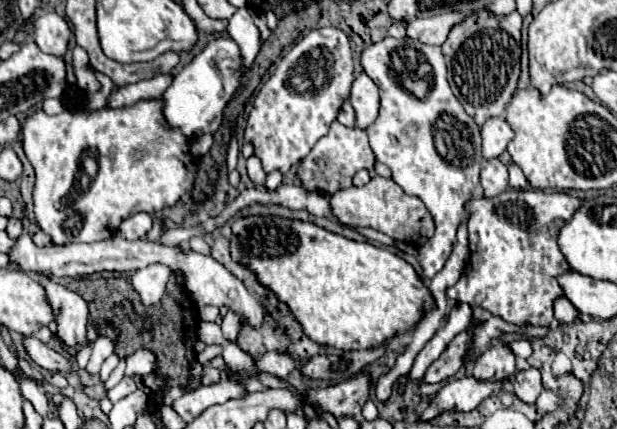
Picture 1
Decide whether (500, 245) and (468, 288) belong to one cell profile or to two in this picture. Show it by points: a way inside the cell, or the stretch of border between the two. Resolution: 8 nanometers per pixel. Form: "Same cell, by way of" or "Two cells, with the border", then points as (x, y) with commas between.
Same cell, by way of (486, 269)

